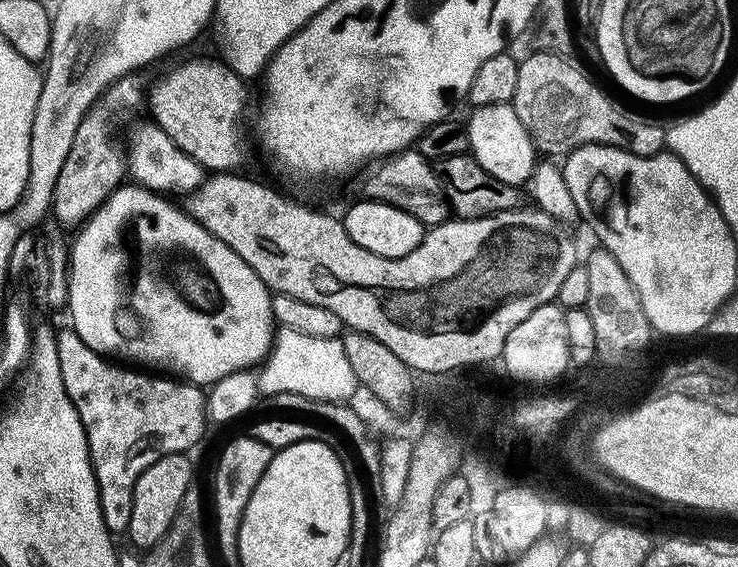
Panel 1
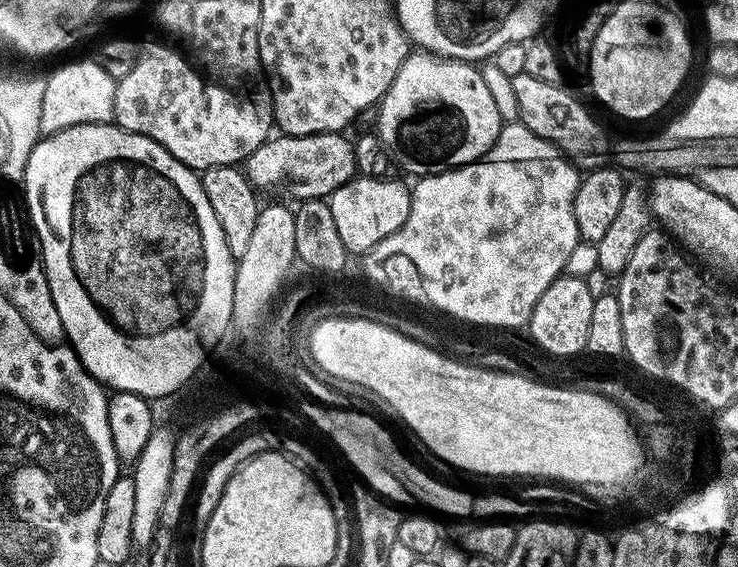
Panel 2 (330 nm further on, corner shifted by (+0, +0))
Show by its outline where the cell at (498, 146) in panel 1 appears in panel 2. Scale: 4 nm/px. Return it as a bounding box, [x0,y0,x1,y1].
[374,50,502,178]

